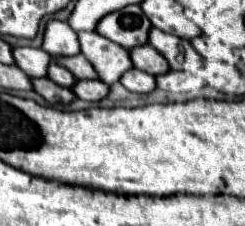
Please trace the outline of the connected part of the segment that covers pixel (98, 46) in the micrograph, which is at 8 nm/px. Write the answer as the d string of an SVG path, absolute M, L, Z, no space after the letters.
M81 31L79 43L81 43L81 53L93 65L99 79L107 85L113 85L115 81L119 81L119 77L133 67L129 59L129 51L101 37L95 31Z

